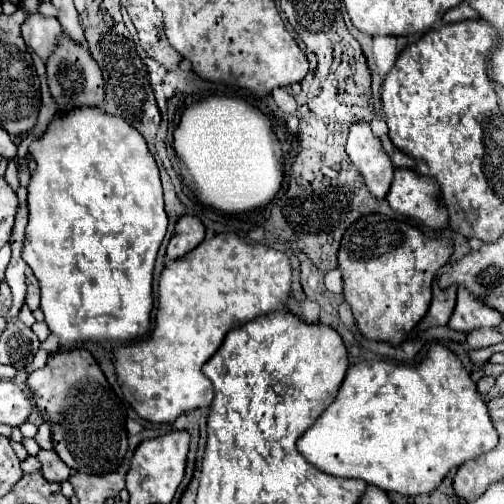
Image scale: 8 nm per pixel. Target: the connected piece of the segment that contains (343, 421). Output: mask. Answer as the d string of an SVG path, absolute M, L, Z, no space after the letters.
M441 343L431 345L427 357L417 367L385 361L361 361L353 365L335 401L297 441L299 453L323 473L333 477L357 477L385 493L401 493L405 497L435 491L451 469L481 457L495 445L497 431L489 419L483 397L477 393L461 361Z

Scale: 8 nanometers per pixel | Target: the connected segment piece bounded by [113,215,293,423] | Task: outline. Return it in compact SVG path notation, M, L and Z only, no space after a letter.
M181 217L167 247L171 261L159 279L159 307L155 315L155 331L147 341L115 349L115 373L121 391L139 417L151 423L173 423L179 415L209 407L213 401L213 385L201 373L201 367L221 347L229 329L253 321L259 315L281 311L291 297L291 261L283 251L265 245L249 245L233 233L219 233L211 241L203 241L205 227L197 217Z

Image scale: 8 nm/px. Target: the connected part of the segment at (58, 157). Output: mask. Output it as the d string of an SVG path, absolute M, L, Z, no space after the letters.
M75 109L75 113L71 113L71 117L63 117L63 121L51 121L47 133L29 145L29 153L37 161L37 169L31 173L31 183L27 187L29 223L23 243L23 259L33 269L41 285L41 311L45 313L45 323L49 325L51 333L59 337L59 345L63 349L71 349L85 341L133 341L147 335L153 309L153 267L157 251L167 233L167 215L163 209L159 169L145 145L145 139L123 117L109 115L103 109Z

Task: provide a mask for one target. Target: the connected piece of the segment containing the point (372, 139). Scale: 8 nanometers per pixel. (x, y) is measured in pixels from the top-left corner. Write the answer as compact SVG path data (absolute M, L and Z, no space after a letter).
M355 123L349 129L347 155L363 175L369 193L375 199L385 199L393 181L393 165L381 147L381 141L371 133L369 123Z

